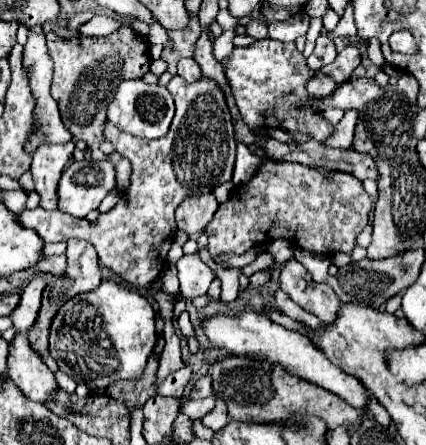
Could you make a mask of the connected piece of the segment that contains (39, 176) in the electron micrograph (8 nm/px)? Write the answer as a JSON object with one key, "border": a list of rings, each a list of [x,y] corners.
{"border":[[[74,140],[66,144],[40,144],[32,156],[32,174],[36,182],[36,192],[42,196],[40,206],[46,210],[56,208],[56,184],[68,160],[74,154]]]}

